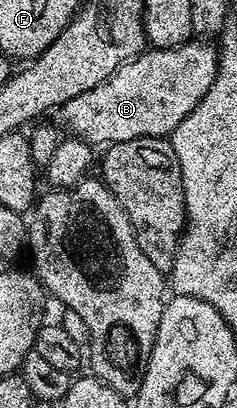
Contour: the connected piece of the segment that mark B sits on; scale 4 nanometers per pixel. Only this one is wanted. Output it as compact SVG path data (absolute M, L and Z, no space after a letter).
M196 38L189 39L187 44L156 46L151 50L145 50L136 59L121 65L100 85L60 105L56 110L57 125L71 137L85 140L93 146L130 142L139 136L171 137L178 124L201 104L202 98L206 97L206 92L214 82L216 71L219 69L219 56L215 43L201 42Z

